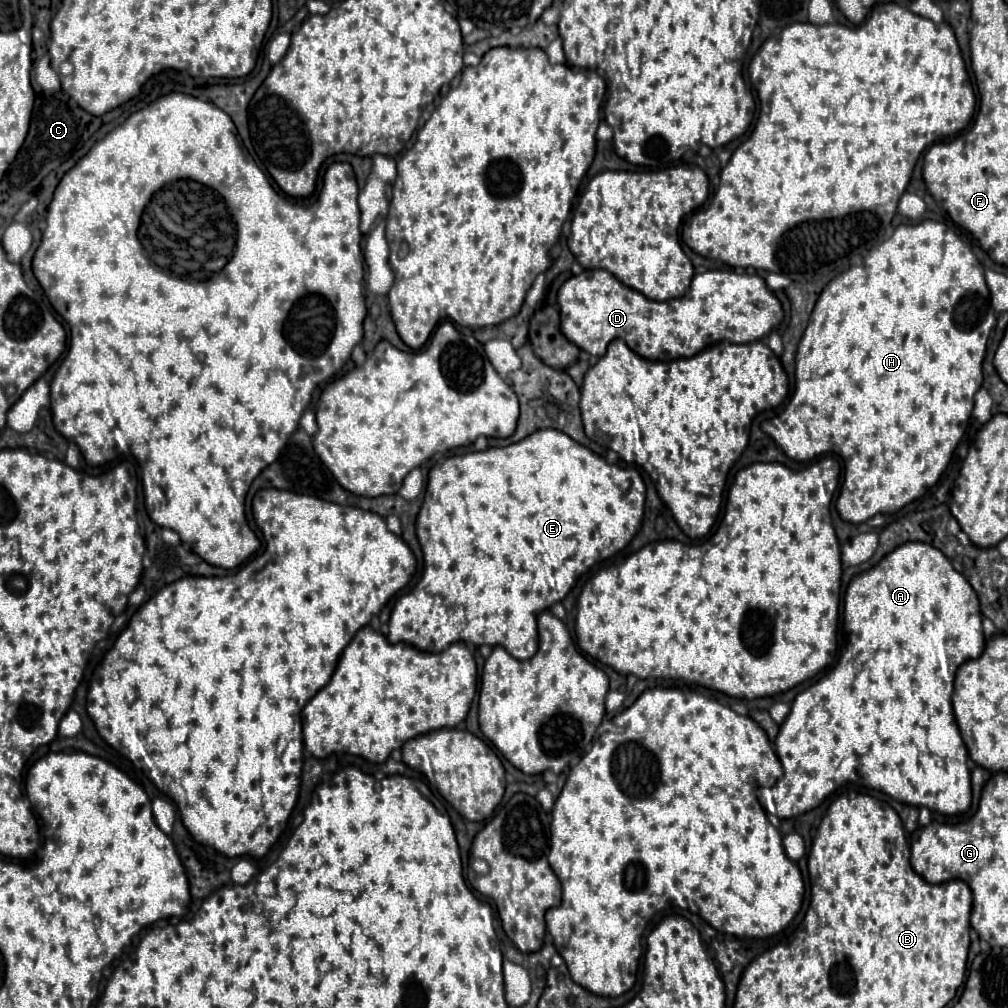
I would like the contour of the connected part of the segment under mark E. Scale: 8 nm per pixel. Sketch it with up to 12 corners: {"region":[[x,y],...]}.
{"region":[[557,429],[455,455],[389,643],[537,653],[645,483]]}

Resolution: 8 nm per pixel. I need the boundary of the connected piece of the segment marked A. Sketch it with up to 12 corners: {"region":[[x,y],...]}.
{"region":[[903,543],[775,739],[779,819],[847,783],[971,807],[951,695],[977,593]]}

